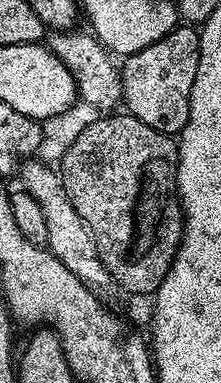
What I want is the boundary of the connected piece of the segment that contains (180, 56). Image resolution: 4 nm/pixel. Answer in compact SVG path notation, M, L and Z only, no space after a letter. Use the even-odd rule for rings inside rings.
M178 26L159 38L159 42L151 42L151 46L124 57L119 68L124 111L139 118L139 122L147 122L151 130L181 133L183 126L187 126L191 86L195 86L195 70L199 70L200 45L196 27Z

